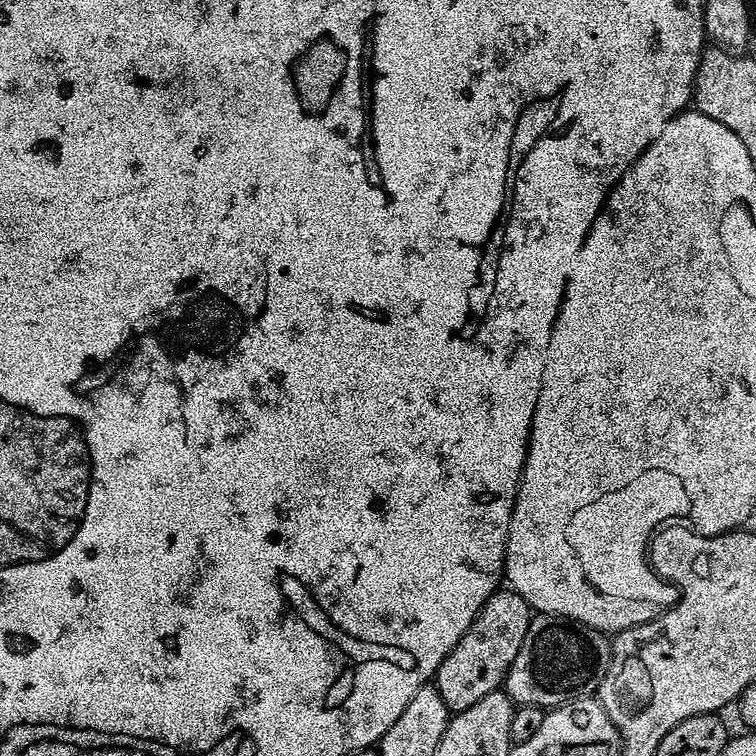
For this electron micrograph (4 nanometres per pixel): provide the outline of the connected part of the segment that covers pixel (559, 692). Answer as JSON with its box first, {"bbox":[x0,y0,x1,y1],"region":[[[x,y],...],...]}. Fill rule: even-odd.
{"bbox":[502,615,612,710],"region":[[[533,615],[530,626],[526,630],[526,638],[522,638],[522,647],[518,650],[518,658],[510,666],[508,676],[502,685],[512,703],[519,706],[538,706],[545,710],[565,704],[567,700],[578,700],[581,696],[592,696],[608,669],[612,645],[609,637],[596,628],[579,624],[577,620],[564,620],[561,616]]]}

